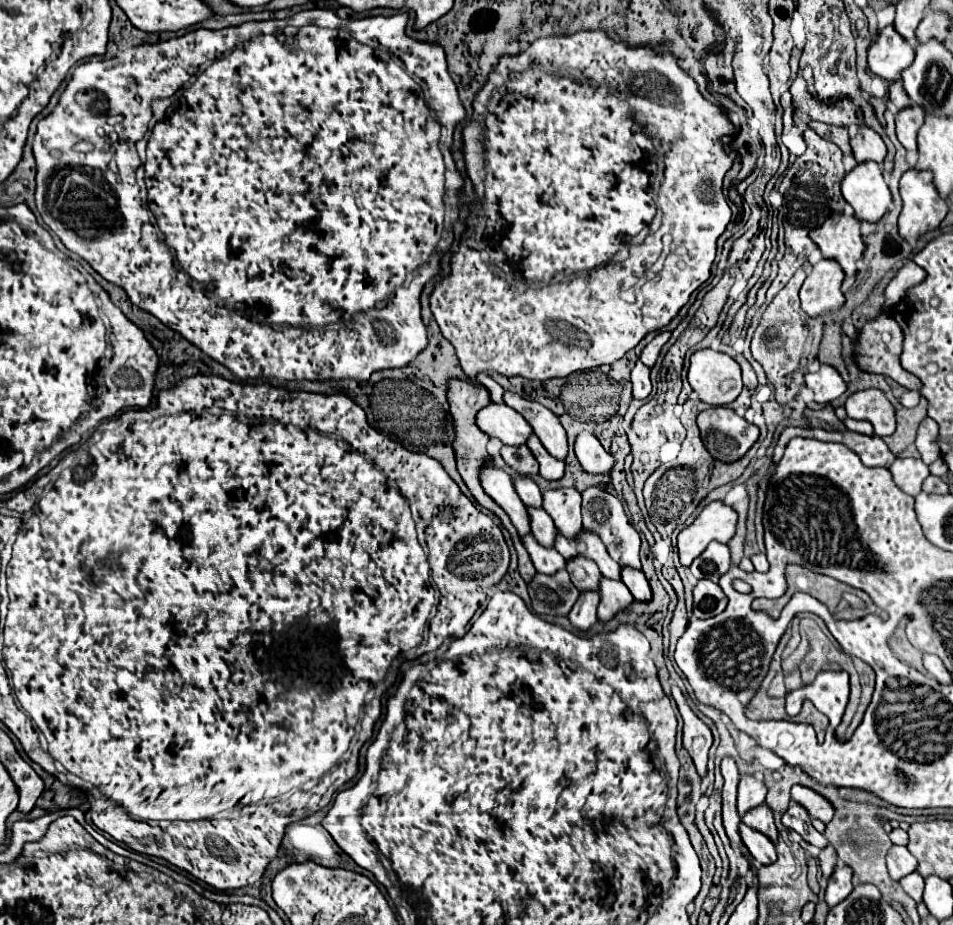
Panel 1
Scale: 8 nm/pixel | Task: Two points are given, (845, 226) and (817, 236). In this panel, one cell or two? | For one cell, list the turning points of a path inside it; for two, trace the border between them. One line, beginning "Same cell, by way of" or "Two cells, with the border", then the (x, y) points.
Same cell, by way of (834, 233)

